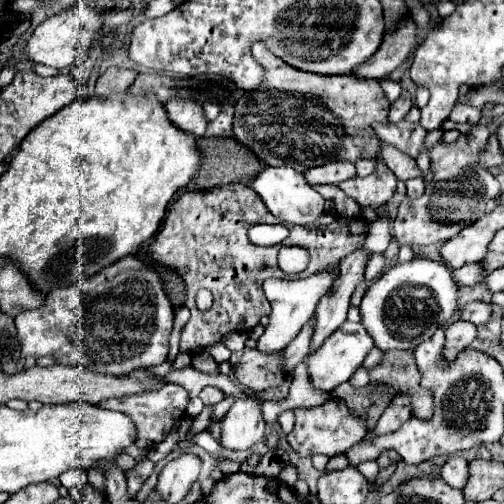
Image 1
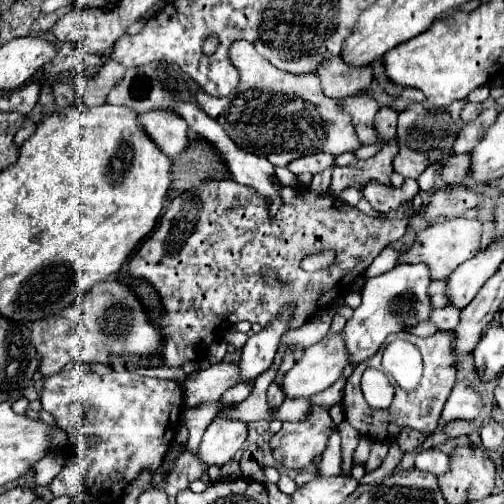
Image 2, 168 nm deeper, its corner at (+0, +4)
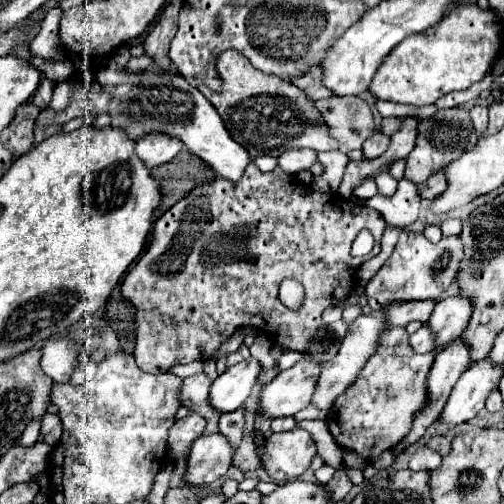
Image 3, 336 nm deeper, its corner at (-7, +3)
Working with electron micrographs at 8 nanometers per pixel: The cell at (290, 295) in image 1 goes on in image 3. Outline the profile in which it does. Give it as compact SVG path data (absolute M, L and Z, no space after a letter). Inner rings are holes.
M249 357L229 367L211 385L211 393L209 393L211 405L221 413L235 411L245 403L259 375L261 375L261 363L255 357Z

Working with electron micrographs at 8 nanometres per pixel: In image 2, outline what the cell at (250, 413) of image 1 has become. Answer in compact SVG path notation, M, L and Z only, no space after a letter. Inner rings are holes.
M214 418L200 440L196 458L204 466L224 466L242 448L244 440L246 440L244 422Z

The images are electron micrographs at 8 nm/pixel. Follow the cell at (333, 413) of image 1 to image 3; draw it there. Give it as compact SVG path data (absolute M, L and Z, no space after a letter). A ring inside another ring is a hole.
M295 427L293 431L273 433L267 437L261 465L273 481L287 483L301 477L309 469L315 455L317 445L313 435L301 427Z

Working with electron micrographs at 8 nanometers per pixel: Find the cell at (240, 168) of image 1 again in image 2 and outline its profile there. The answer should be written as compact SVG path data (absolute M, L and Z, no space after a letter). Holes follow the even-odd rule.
M196 140L184 150L184 154L180 152L172 158L170 196L182 194L184 190L198 186L200 182L216 180L216 176L218 180L230 178L228 168L210 144L206 144L204 140Z

